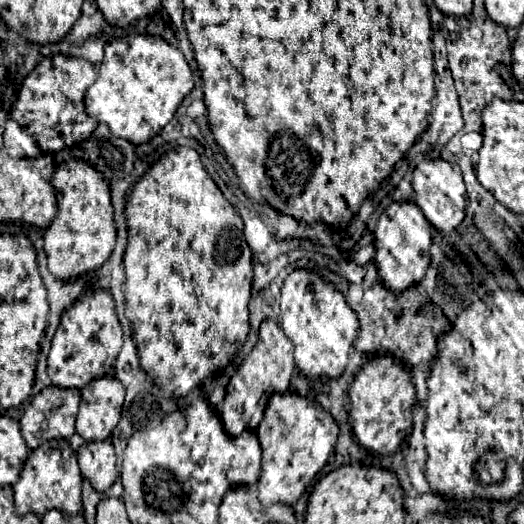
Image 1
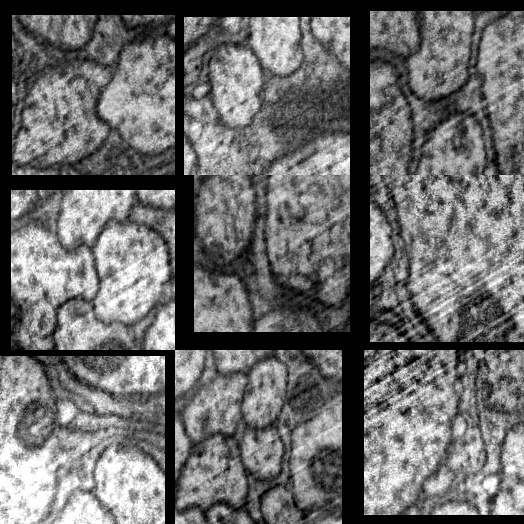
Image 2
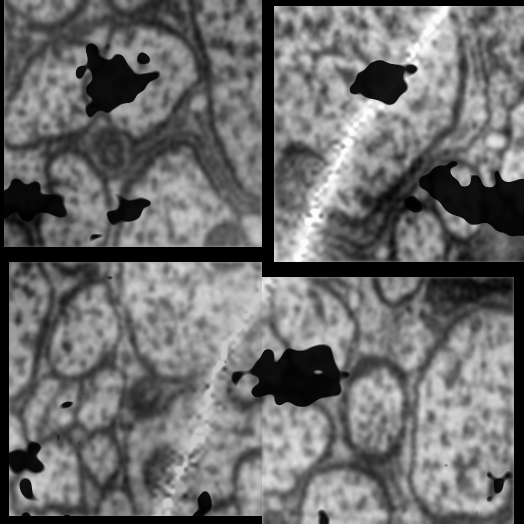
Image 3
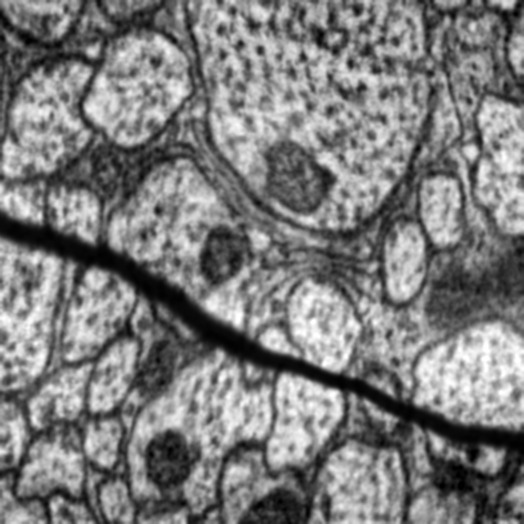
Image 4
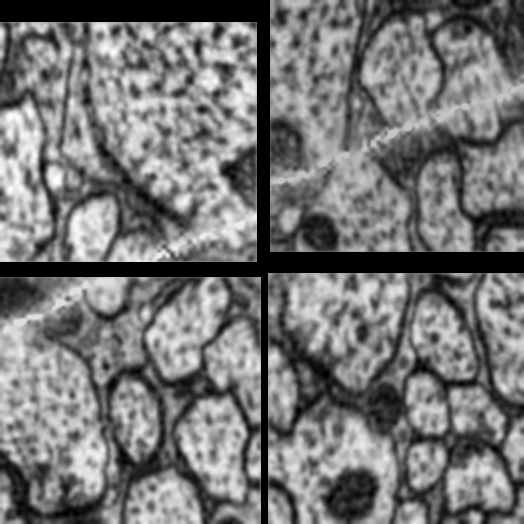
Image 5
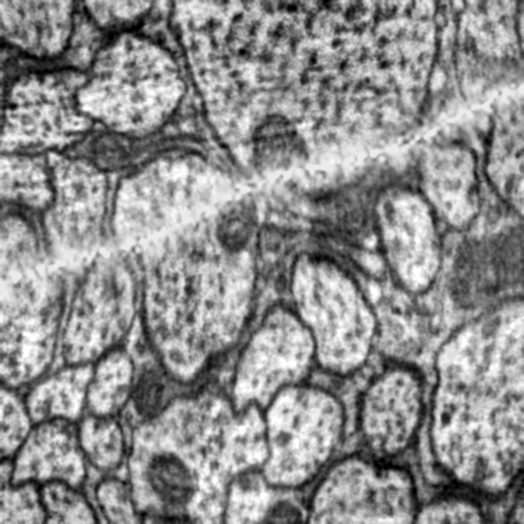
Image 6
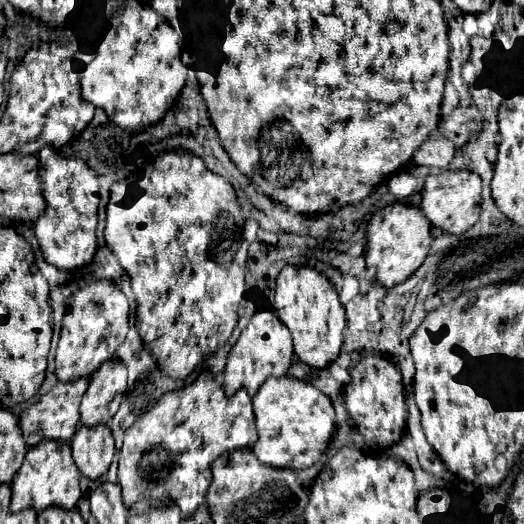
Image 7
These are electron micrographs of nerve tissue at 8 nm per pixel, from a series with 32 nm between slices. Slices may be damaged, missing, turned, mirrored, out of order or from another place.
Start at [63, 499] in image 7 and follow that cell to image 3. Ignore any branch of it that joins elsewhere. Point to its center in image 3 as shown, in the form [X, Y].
[53, 478]

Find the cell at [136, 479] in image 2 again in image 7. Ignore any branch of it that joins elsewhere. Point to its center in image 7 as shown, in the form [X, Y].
[306, 303]

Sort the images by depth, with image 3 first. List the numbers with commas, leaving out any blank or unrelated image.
3, 1, 5, 4, 2, 6, 7

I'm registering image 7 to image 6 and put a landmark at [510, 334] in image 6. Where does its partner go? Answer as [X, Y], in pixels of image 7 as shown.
[487, 313]

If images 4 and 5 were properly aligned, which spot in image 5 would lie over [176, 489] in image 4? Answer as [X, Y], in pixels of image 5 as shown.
[340, 520]

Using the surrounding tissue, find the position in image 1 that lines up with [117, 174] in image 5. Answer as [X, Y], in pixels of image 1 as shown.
[413, 147]

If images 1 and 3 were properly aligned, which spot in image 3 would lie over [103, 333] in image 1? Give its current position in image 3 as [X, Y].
[102, 320]

